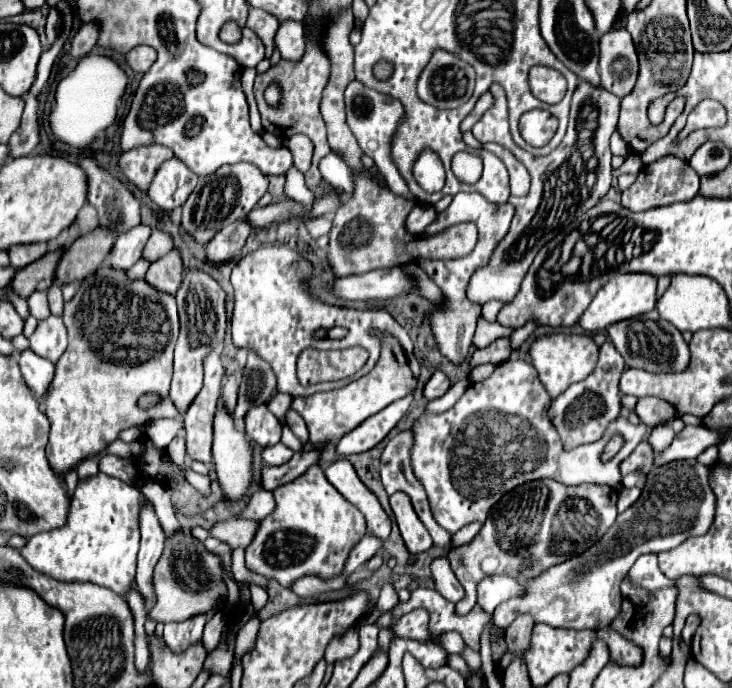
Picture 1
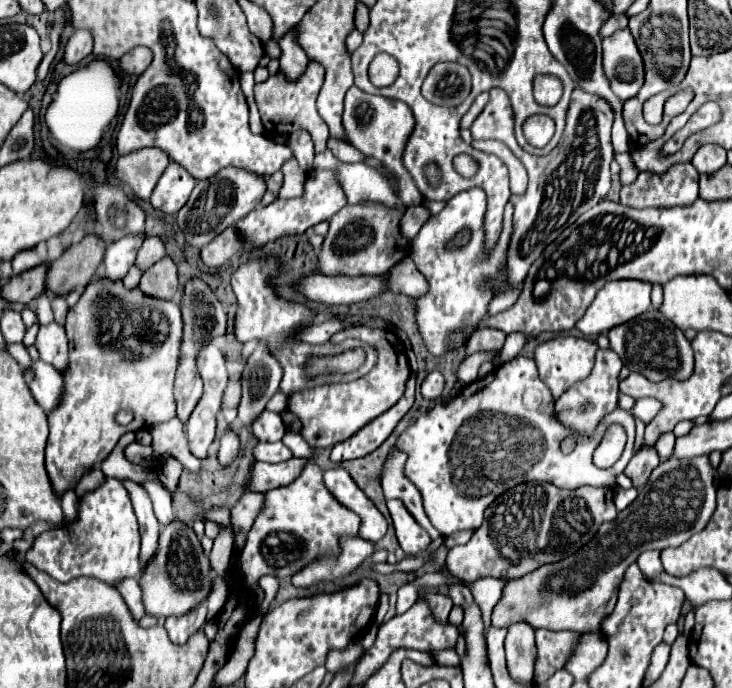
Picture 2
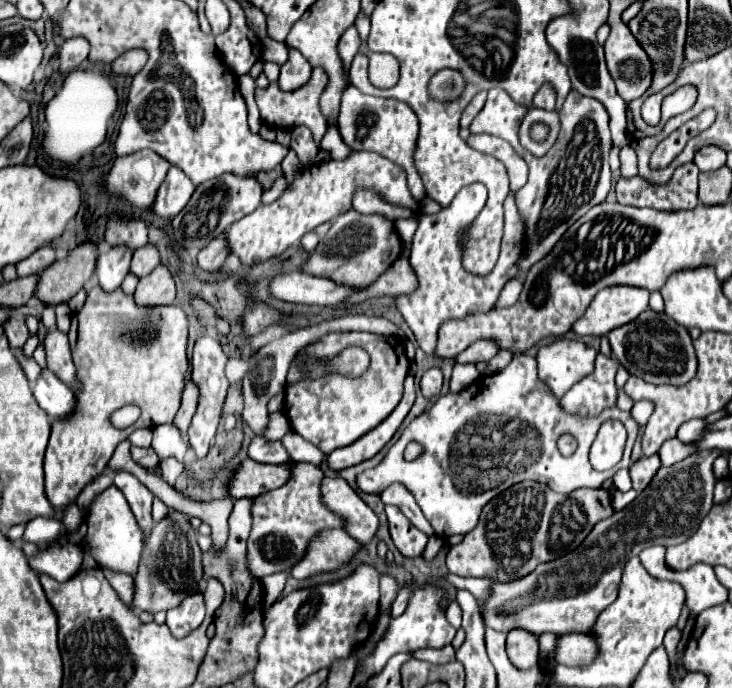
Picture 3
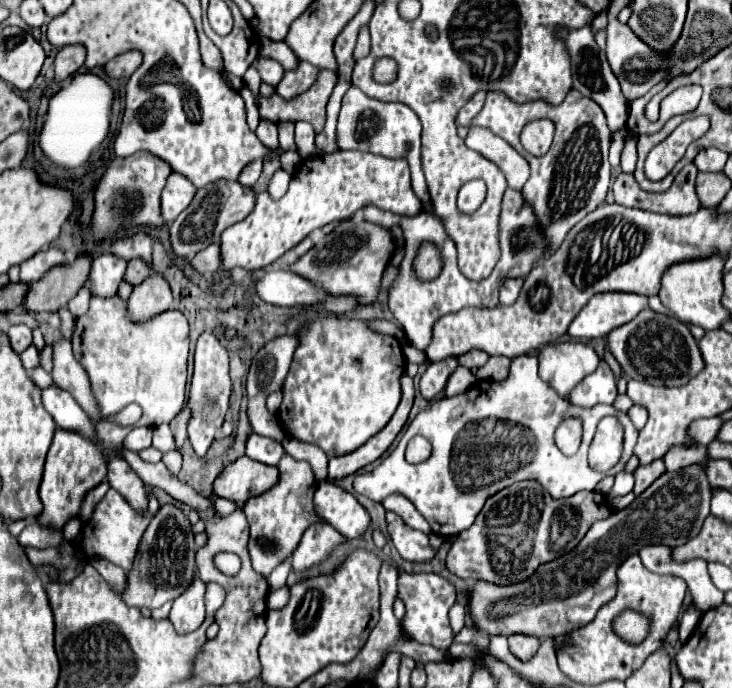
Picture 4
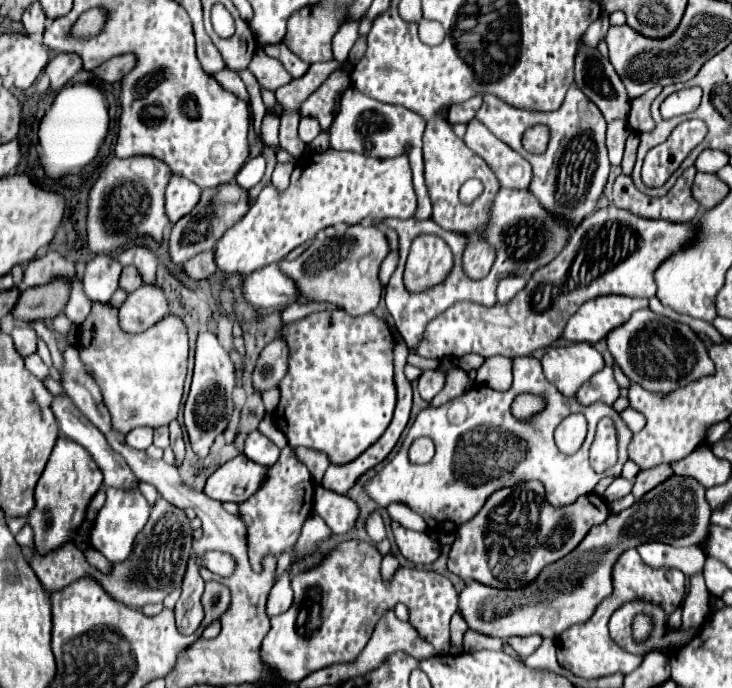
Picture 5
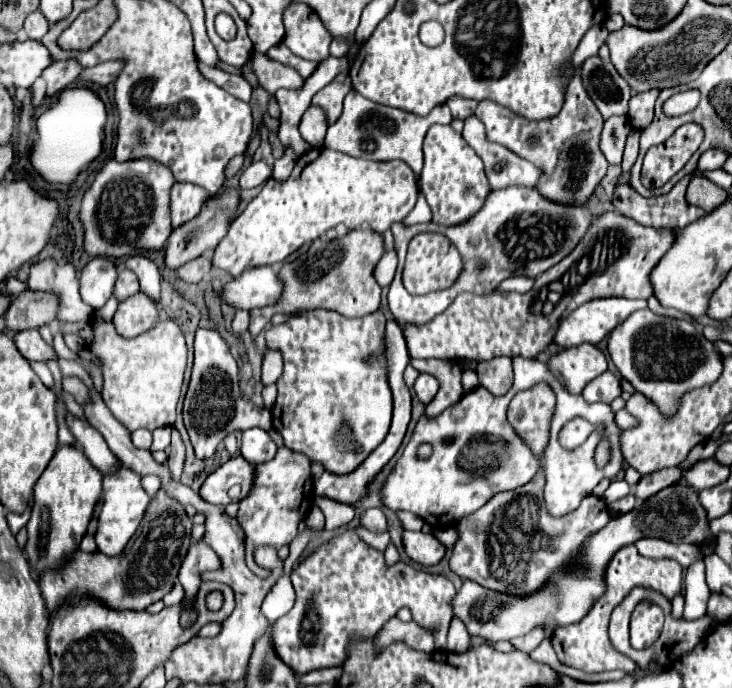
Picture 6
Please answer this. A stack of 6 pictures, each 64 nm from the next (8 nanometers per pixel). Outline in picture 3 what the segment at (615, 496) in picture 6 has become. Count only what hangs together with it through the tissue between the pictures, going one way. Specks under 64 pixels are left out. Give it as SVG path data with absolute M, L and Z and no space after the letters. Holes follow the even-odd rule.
M620 469L618 472L616 472L616 474L614 474L614 486L616 486L616 488L620 488L622 492L632 488L632 482L630 482L628 469Z

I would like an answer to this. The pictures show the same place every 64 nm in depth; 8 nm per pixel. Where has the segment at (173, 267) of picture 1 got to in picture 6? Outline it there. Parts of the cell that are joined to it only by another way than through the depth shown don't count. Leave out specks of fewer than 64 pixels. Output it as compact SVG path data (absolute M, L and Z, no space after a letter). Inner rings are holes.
M138 292L136 296L130 296L128 300L120 302L112 322L122 336L132 338L150 330L158 322L158 318L160 306L152 304L152 300L144 296L144 292Z

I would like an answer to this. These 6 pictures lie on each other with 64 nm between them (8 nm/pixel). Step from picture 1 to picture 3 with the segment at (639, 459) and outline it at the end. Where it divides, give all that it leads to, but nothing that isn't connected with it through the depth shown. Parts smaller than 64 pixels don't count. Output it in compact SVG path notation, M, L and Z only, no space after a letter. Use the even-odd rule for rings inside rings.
M644 456L644 458L636 460L630 466L630 478L632 478L634 490L642 492L650 484L650 480L656 474L658 468L660 468L660 458L658 456Z

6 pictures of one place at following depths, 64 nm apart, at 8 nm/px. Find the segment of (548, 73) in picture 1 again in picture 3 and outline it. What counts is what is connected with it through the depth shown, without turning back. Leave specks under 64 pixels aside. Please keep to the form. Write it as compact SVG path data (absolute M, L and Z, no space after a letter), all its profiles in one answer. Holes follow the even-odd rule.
M546 84L544 88L540 88L540 92L536 92L536 96L534 96L534 106L552 110L554 104L556 104L556 92L552 92L552 86L550 86L550 84Z

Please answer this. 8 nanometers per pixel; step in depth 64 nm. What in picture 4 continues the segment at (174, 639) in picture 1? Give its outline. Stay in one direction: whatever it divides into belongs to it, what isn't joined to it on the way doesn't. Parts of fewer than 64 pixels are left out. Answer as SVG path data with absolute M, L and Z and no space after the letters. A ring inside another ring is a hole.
M200 578L192 582L192 586L172 604L170 610L170 622L178 634L194 632L204 622L204 584Z

